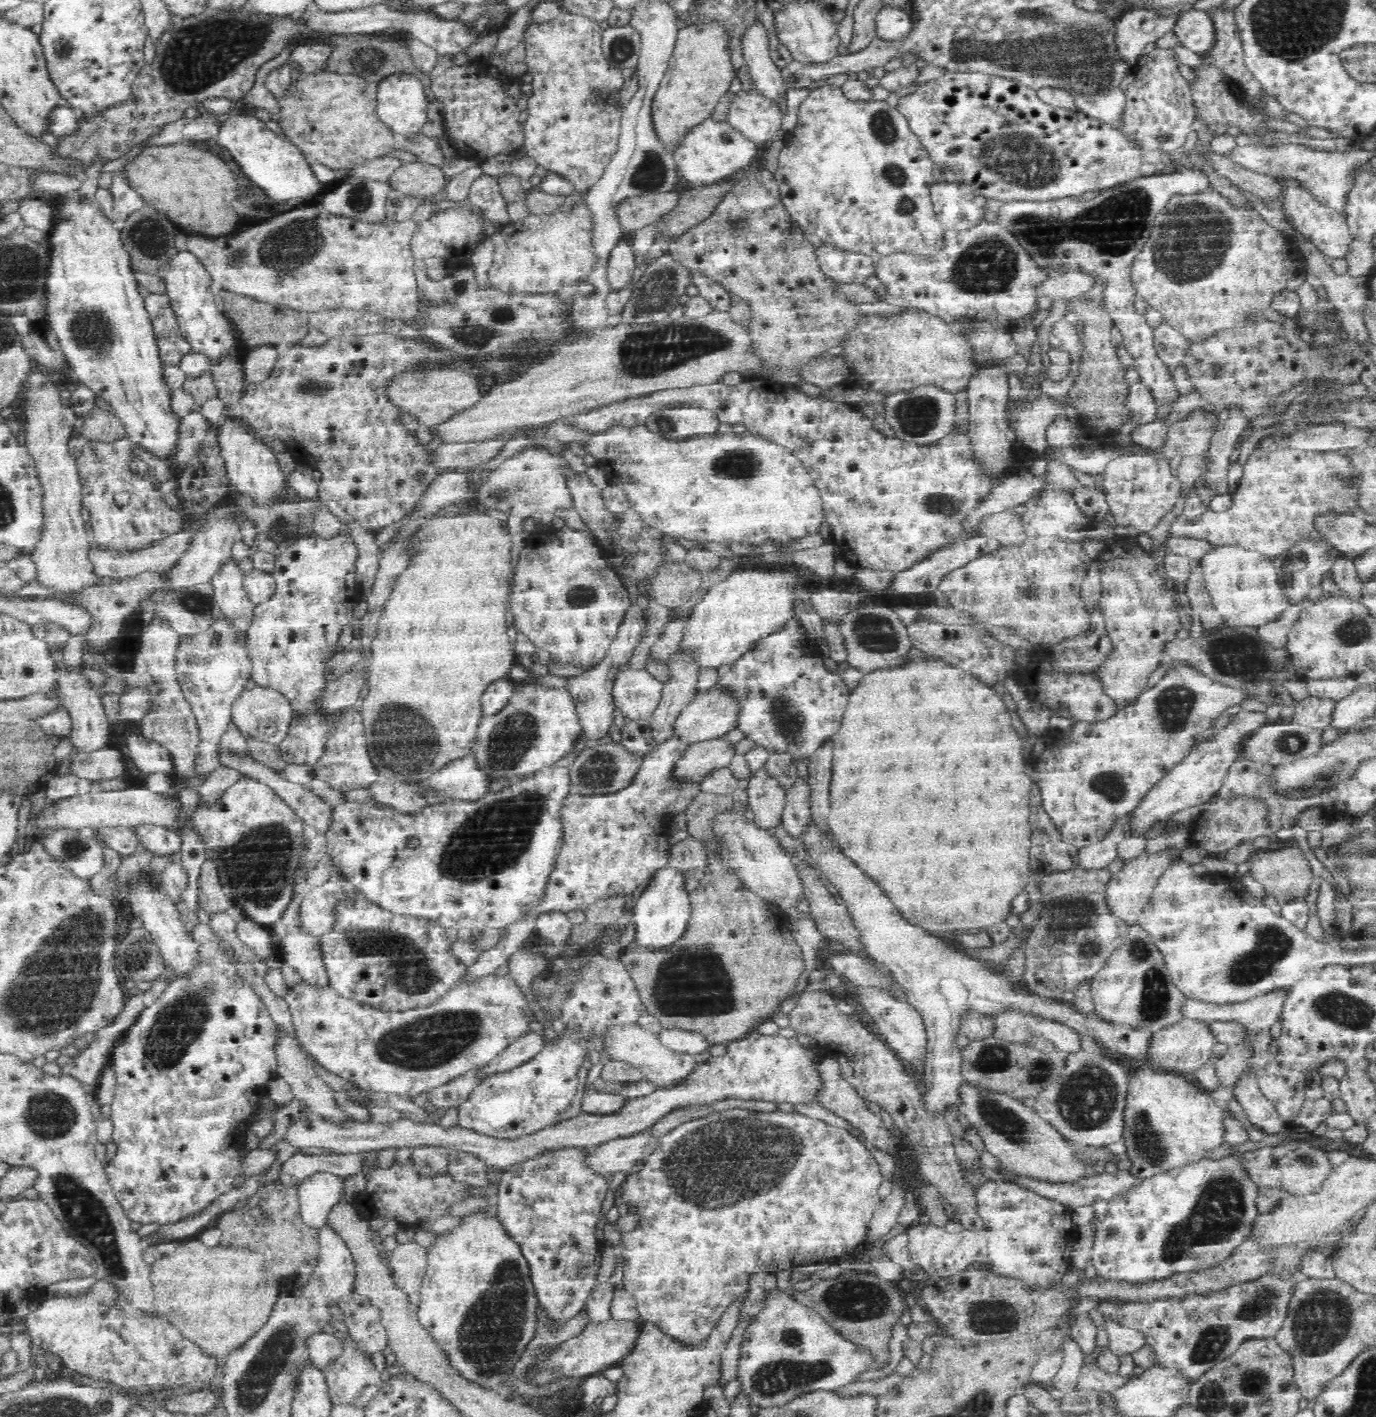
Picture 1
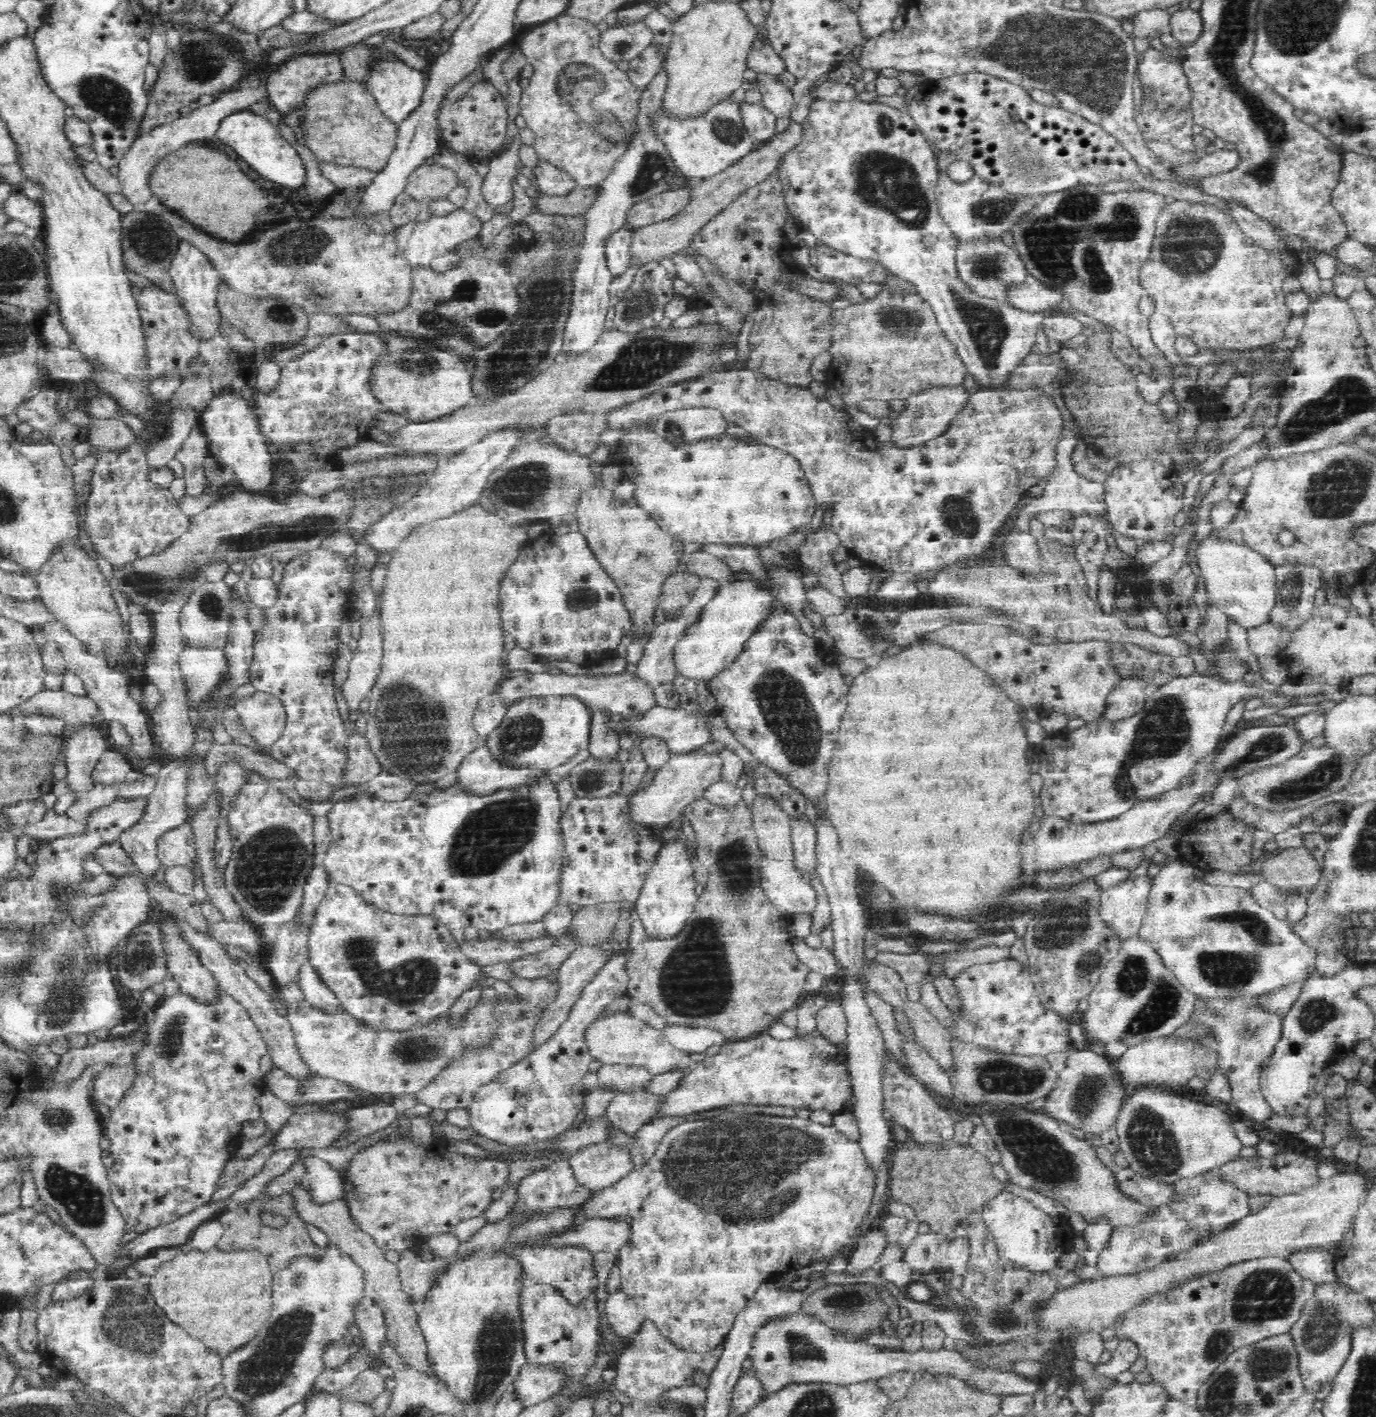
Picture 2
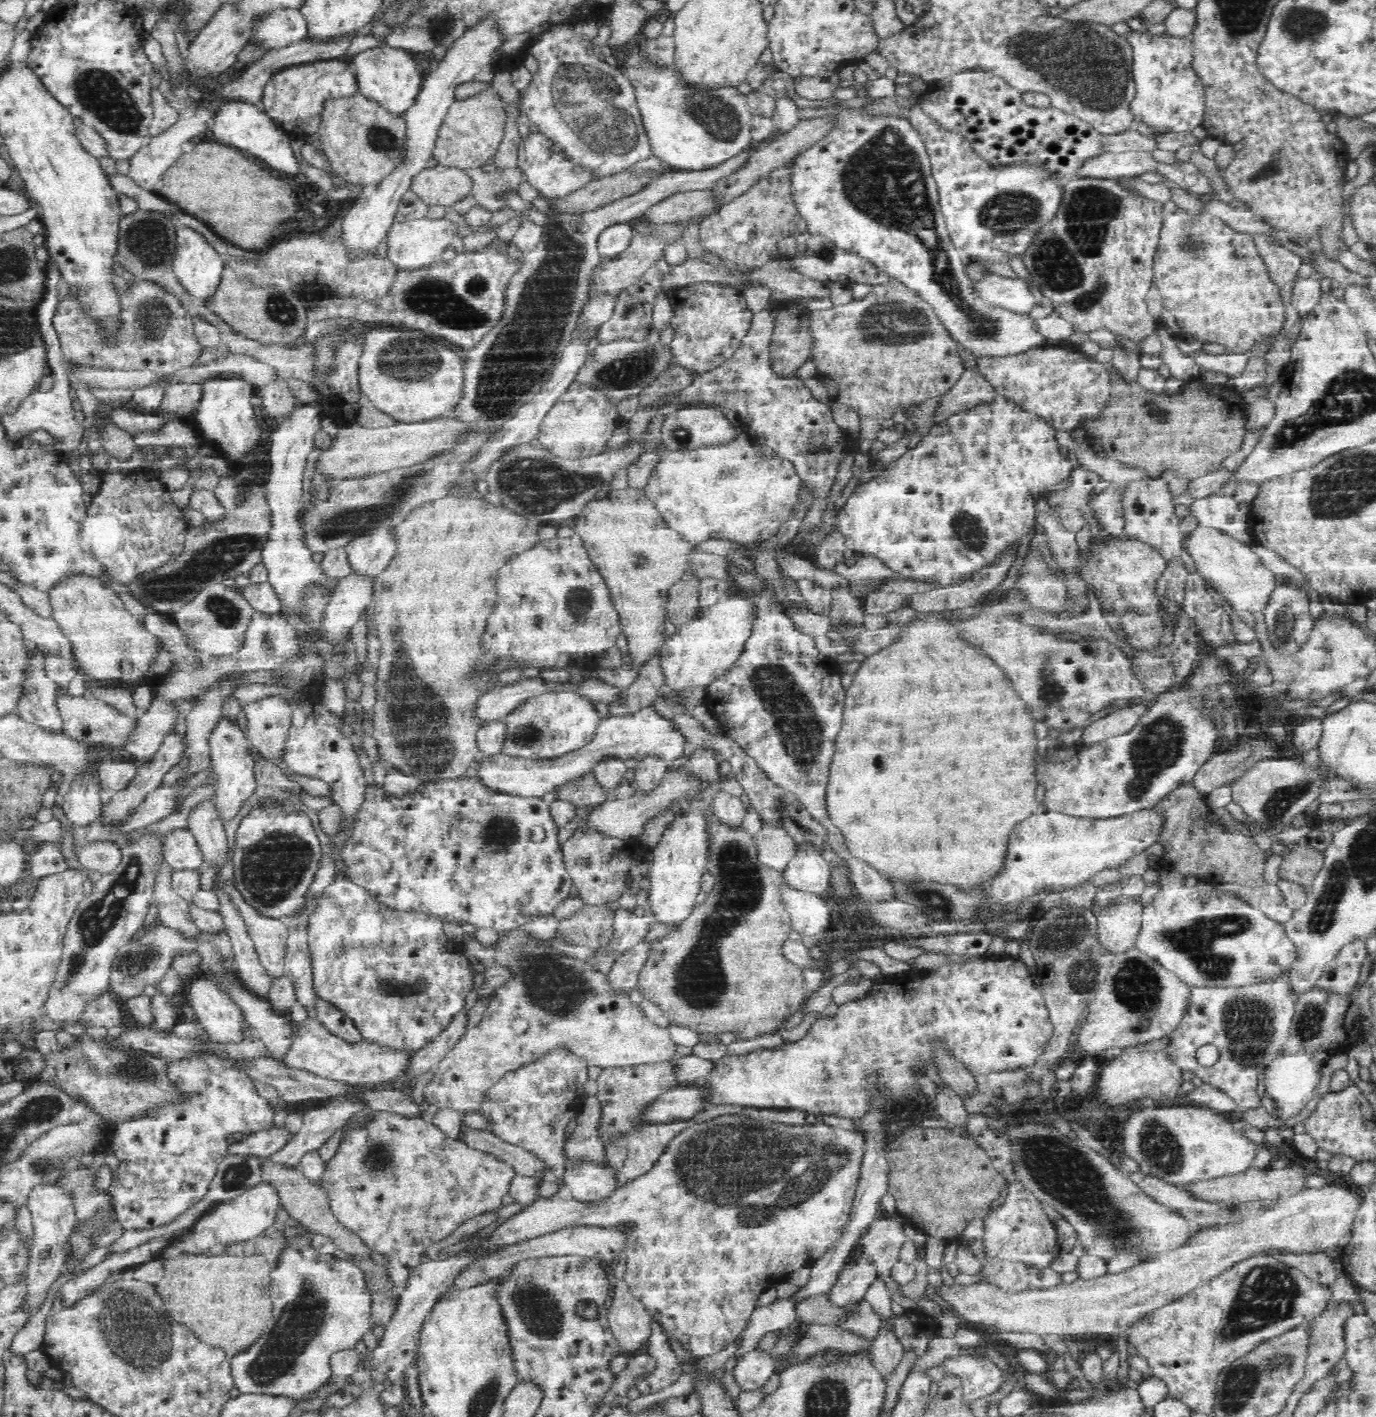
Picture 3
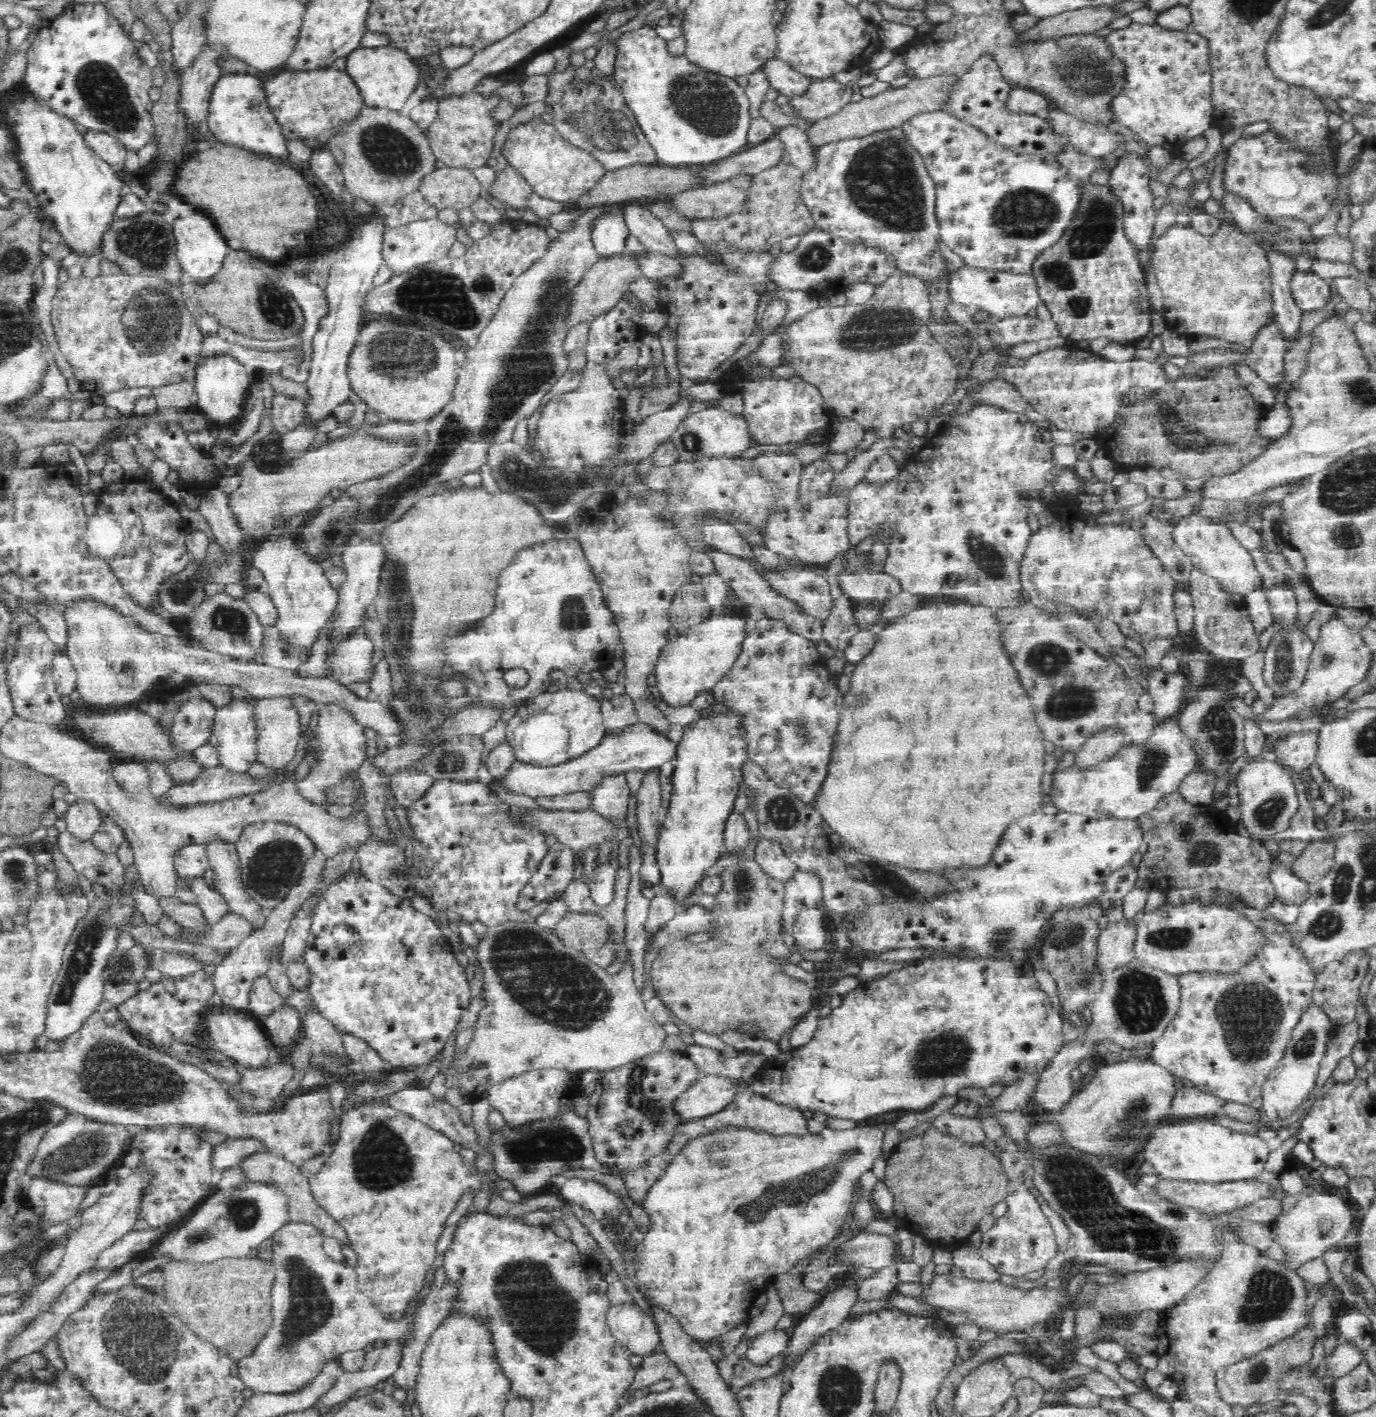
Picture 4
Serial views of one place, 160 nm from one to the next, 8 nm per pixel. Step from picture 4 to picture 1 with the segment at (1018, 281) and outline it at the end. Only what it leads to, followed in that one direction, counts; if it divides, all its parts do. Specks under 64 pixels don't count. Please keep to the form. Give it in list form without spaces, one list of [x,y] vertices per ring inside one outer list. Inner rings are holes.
[[[1074,269],[1055,277],[1049,277],[1046,282],[1042,282],[1038,291],[1040,291],[1040,296],[1048,296],[1052,301],[1056,298],[1064,298],[1068,301],[1068,299],[1092,290],[1096,280],[1097,276],[1094,273]]]

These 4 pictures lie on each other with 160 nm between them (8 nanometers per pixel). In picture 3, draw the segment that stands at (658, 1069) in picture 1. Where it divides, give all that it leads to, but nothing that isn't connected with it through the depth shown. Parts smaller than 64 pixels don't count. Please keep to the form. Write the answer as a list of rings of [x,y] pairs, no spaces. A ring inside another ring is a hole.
[[[521,927],[500,934],[496,947],[496,962],[508,966],[514,974],[492,992],[488,1010],[482,1015],[478,1026],[468,1028],[446,1058],[434,1068],[432,1080],[424,1086],[424,1106],[434,1104],[439,1110],[450,1108],[462,1113],[478,1112],[484,1094],[495,1082],[508,1072],[550,1054],[558,1045],[566,1045],[584,1058],[589,1066],[600,1066],[602,1069],[656,1065],[675,1062],[678,1058],[678,1046],[672,1041],[669,1029],[656,1027],[642,1014],[638,1004],[632,1003],[628,996],[613,992],[607,985],[607,974],[600,974],[582,959],[550,950],[546,940],[530,938]]]

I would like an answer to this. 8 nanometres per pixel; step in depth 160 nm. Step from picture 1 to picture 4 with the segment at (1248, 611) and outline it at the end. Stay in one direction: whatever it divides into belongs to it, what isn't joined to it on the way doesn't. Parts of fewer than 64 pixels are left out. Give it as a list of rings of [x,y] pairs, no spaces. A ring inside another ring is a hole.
[[[1195,513],[1180,517],[1172,536],[1184,555],[1194,562],[1194,568],[1200,568],[1204,574],[1218,580],[1222,591],[1237,599],[1244,599],[1250,592],[1258,588],[1264,589],[1262,576],[1256,569],[1250,552],[1239,544],[1239,540],[1226,525],[1210,522]]]

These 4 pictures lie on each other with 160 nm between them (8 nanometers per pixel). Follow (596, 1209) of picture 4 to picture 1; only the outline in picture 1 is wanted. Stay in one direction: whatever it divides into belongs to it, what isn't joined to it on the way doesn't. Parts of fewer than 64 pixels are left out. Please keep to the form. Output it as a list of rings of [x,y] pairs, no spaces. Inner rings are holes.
[[[652,1126],[622,1138],[607,1140],[598,1146],[588,1149],[589,1166],[595,1172],[604,1175],[608,1180],[615,1173],[630,1173],[636,1163],[643,1162],[654,1150],[658,1150],[660,1140],[660,1135],[652,1133]]]

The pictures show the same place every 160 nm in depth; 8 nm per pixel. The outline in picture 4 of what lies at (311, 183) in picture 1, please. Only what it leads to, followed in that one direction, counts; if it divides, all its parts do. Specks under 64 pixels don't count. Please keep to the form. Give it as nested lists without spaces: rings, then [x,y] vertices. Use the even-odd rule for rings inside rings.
[[[253,72],[224,75],[213,91],[207,123],[210,133],[224,145],[235,145],[254,153],[261,152],[268,158],[271,156],[272,158],[288,158],[290,156],[290,151],[288,151],[289,141],[284,137],[278,121],[275,120],[275,116],[272,115],[268,103],[266,103],[264,76],[262,75]]]

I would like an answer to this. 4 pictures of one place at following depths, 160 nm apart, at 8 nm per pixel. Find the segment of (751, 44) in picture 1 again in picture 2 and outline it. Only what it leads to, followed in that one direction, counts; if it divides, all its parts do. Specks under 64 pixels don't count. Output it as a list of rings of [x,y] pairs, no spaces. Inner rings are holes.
[[[757,74],[756,87],[762,93],[763,106],[778,119],[791,116],[793,93],[776,74]]]

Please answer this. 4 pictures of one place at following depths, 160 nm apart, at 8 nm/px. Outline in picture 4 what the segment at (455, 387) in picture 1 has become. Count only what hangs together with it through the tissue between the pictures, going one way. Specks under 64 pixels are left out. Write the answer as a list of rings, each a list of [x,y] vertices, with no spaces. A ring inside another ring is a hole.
[[[371,320],[360,330],[350,362],[348,376],[353,392],[387,420],[418,423],[434,418],[452,402],[458,380],[456,346],[448,344],[444,335],[416,325],[403,325],[392,320]]]

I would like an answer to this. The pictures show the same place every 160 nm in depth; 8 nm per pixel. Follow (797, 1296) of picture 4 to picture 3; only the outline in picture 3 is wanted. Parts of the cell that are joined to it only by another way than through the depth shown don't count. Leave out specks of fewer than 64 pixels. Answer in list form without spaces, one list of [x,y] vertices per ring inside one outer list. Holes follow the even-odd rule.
[[[829,1293],[806,1298],[796,1306],[798,1323],[838,1326],[840,1322],[859,1310],[859,1302],[838,1306],[830,1301]]]

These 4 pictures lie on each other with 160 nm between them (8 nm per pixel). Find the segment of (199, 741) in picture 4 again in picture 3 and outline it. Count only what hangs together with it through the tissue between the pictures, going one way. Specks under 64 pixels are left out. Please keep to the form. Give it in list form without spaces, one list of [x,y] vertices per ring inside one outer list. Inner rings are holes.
[[[180,727],[177,731],[166,735],[162,744],[155,750],[152,758],[140,764],[140,767],[137,768],[136,774],[131,778],[131,781],[122,790],[112,792],[111,801],[101,808],[101,814],[102,817],[104,817],[104,823],[106,823],[106,825],[123,821],[135,809],[135,806],[138,806],[138,803],[141,803],[146,798],[146,795],[150,791],[160,787],[163,776],[167,772],[170,772],[174,765],[181,762],[183,734],[184,730]]]

